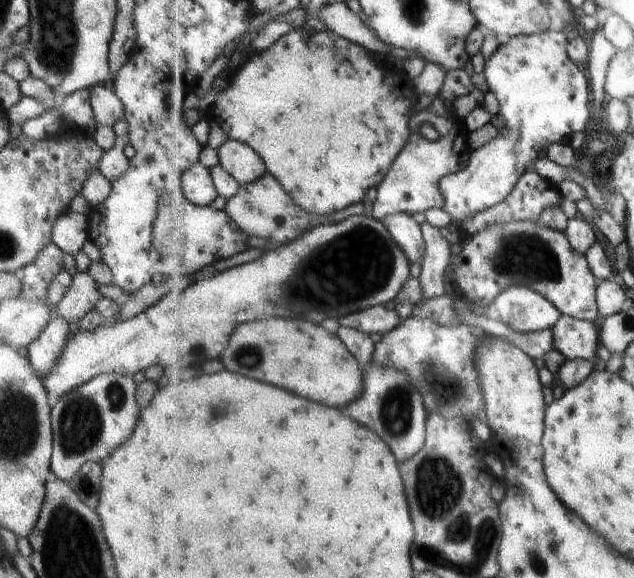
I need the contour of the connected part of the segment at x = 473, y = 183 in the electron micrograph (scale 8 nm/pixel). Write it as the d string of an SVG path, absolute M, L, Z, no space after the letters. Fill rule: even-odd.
M562 30L508 38L485 66L488 84L500 102L500 114L507 126L496 138L474 151L467 168L441 180L446 198L444 209L459 227L479 212L501 204L545 148L567 144L569 136L587 130L593 116L591 84L587 74L571 58L567 36Z

